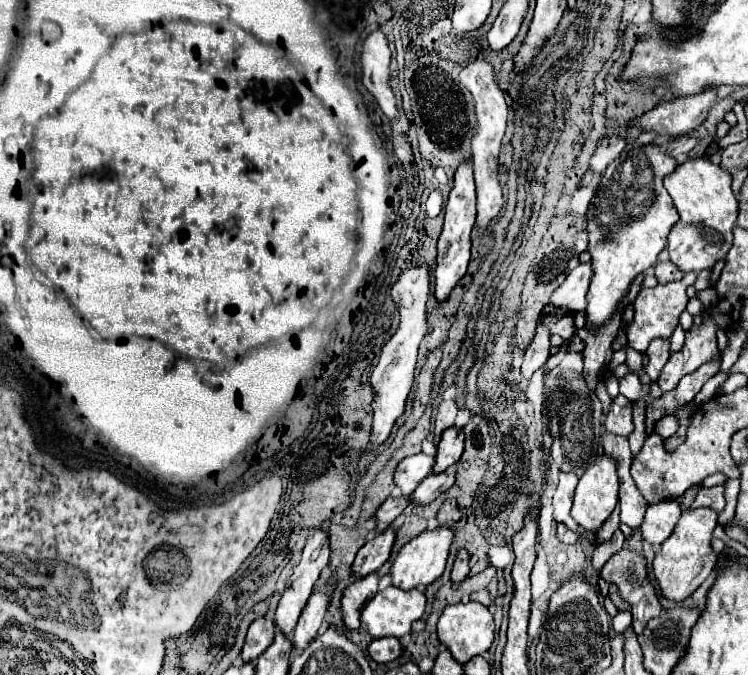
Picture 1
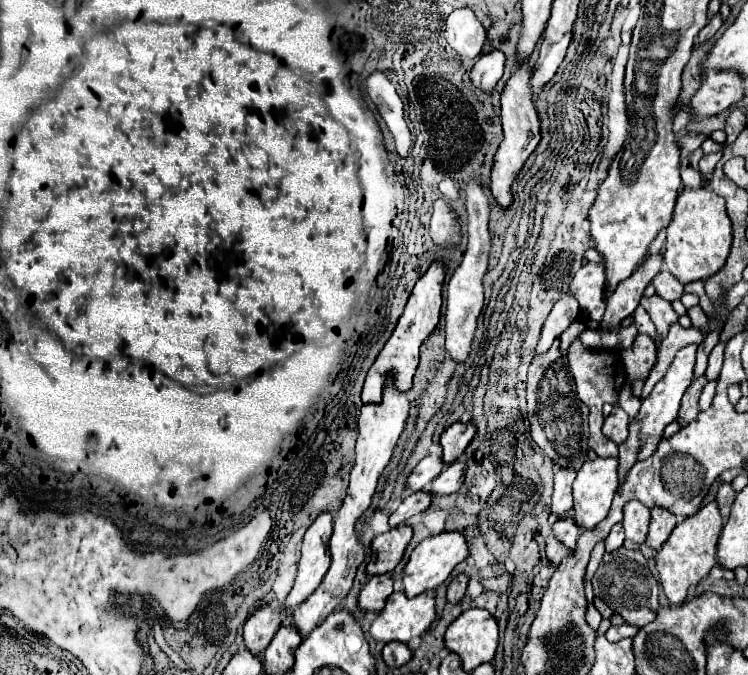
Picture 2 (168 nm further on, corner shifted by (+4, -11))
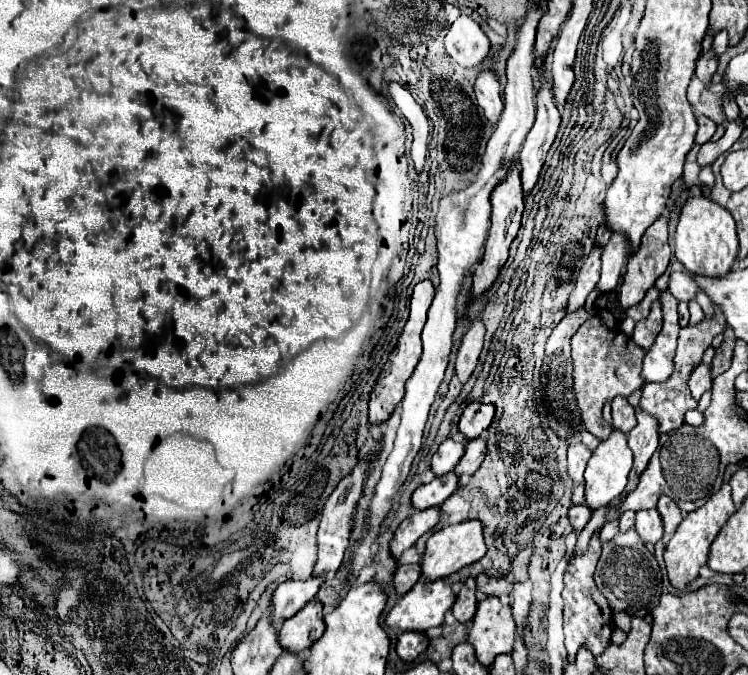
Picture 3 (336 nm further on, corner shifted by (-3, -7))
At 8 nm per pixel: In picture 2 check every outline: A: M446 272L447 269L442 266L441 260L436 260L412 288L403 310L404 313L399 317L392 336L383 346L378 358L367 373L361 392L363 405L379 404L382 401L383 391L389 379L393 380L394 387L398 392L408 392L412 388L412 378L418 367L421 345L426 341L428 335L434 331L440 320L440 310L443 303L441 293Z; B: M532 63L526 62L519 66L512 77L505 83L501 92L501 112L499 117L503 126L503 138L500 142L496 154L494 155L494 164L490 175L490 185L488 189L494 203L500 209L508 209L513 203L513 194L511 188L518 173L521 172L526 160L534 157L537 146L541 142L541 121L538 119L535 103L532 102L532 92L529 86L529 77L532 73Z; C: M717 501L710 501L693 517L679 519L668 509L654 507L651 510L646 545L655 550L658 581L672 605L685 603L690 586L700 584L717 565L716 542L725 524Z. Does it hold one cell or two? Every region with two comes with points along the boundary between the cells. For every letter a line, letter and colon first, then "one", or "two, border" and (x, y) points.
A: one
B: one
C: two, border (680, 519), (668, 536), (657, 552)

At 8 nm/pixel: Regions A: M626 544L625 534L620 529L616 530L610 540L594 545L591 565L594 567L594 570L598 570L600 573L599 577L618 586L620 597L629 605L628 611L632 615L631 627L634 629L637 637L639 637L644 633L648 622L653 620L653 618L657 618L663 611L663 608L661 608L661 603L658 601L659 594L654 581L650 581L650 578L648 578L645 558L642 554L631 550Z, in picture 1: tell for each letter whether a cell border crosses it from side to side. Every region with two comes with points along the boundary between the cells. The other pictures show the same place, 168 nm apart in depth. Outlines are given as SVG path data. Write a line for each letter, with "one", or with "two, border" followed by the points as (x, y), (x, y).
A: two, border (626, 546), (617, 551), (603, 565), (600, 572)

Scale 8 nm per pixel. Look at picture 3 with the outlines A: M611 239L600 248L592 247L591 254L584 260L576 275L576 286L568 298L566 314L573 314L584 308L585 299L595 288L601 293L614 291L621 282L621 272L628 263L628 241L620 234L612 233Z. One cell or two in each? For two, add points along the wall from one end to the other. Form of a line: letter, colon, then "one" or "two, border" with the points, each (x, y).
A: two, border (602, 248), (600, 251), (599, 277), (595, 287)

